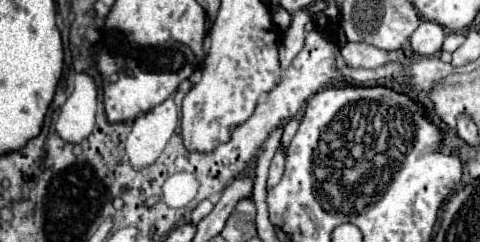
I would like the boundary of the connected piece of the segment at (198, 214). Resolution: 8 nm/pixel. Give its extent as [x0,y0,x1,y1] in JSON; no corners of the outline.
[191,200,213,224]

